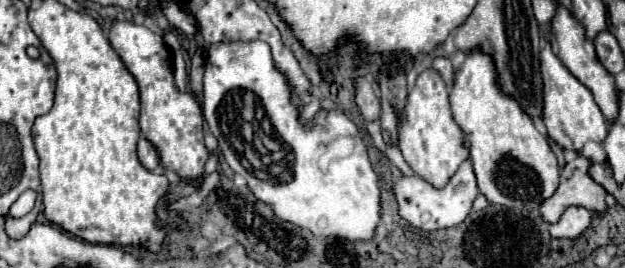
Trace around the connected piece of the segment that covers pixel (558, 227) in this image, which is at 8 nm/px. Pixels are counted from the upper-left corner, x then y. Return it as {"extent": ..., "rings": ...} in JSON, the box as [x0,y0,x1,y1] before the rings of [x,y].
{"extent":[549,207,591,239],"rings":[[[567,207],[557,223],[549,227],[549,233],[557,239],[579,237],[591,223],[591,213],[585,207]]]}

